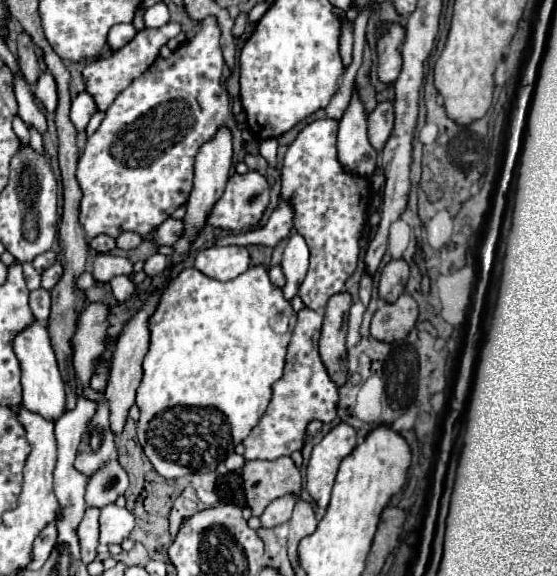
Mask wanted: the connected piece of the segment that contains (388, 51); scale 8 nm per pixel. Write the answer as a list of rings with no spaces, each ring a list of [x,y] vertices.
[[[392,26],[388,34],[378,42],[378,78],[382,82],[394,82],[400,74],[402,68],[402,58],[400,58],[400,44],[404,40],[404,28],[402,26]]]

